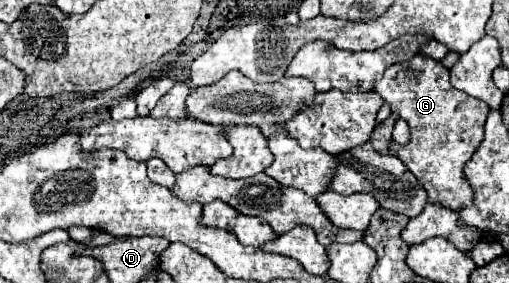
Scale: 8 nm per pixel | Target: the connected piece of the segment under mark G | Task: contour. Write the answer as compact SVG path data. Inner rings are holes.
M418 54L410 62L390 66L382 80L376 82L374 90L392 106L392 112L398 112L410 126L410 144L400 146L392 142L390 154L400 158L406 168L412 170L428 192L428 202L438 202L454 212L462 210L462 206L470 206L474 194L462 170L484 138L484 122L490 106L462 90L456 90L450 84L448 70L438 60Z

